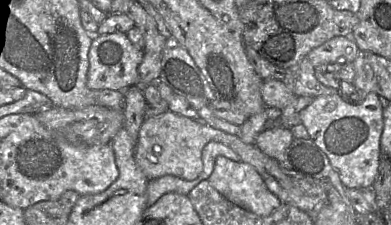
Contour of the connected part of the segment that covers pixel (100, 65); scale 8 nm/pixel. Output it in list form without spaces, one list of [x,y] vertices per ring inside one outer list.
[[[125,33],[93,35],[88,55],[88,88],[91,90],[125,90],[130,86],[137,85],[138,67],[144,55],[144,51],[136,47]]]

